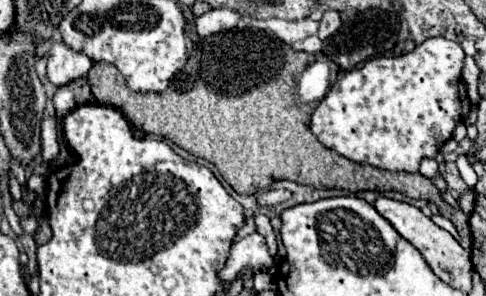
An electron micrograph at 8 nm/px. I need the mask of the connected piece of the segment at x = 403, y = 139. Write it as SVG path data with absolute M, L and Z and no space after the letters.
M430 38L418 44L412 52L386 58L376 56L360 70L350 70L336 80L324 100L312 114L312 134L330 150L360 164L370 164L384 170L418 172L422 158L434 158L442 144L452 136L456 124L460 124L470 112L470 100L466 84L462 80L462 48L446 38Z

